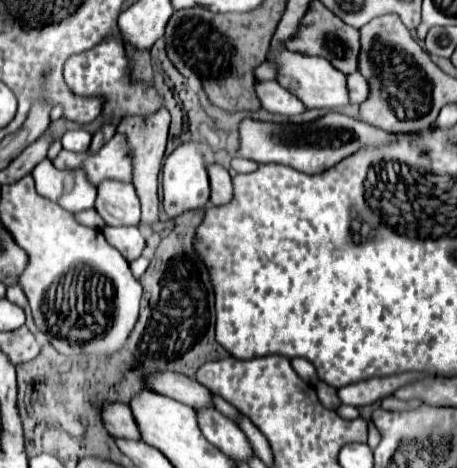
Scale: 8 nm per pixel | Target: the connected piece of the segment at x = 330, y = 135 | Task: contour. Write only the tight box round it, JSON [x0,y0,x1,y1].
[237,112,395,174]

